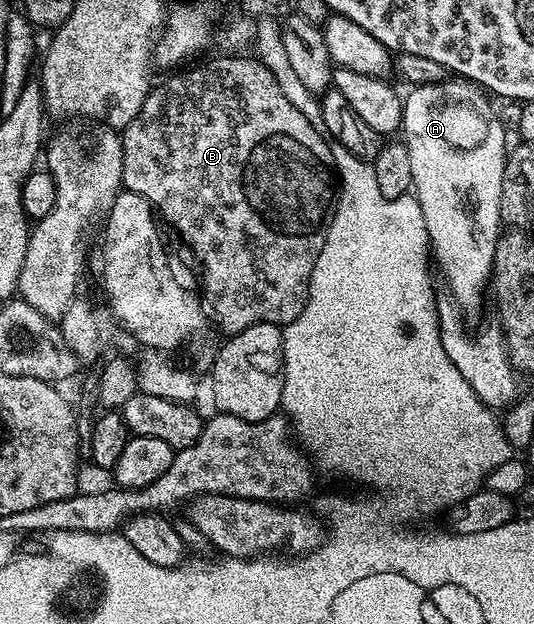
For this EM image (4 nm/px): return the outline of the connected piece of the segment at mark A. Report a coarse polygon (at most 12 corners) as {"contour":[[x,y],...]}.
{"contour":[[414,84],[401,128],[431,257],[473,309],[502,230],[505,129]]}

